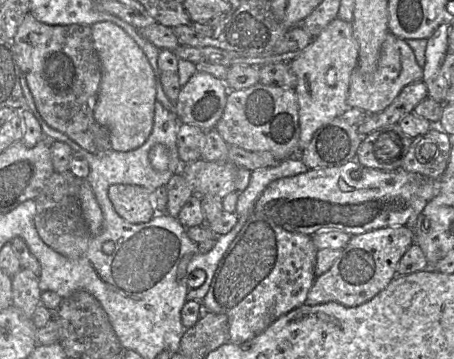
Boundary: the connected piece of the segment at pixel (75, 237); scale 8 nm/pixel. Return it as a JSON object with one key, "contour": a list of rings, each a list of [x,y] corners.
{"contour":[[[70,171],[54,172],[35,198],[35,227],[40,238],[54,251],[69,259],[82,257],[89,247],[91,238],[81,209],[80,187],[82,180],[86,179],[80,179]]]}

